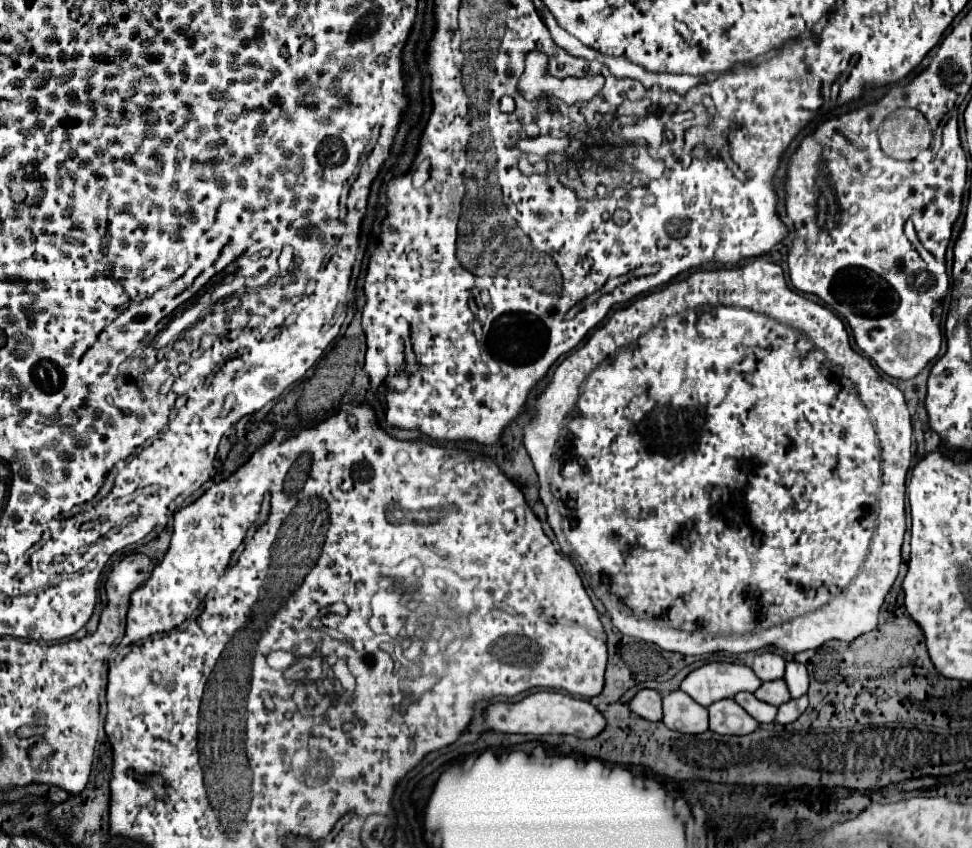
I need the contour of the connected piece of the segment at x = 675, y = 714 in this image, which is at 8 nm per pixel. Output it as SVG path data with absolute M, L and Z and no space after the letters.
M673 691L663 697L663 723L677 733L699 735L709 729L709 711L693 703L683 691Z

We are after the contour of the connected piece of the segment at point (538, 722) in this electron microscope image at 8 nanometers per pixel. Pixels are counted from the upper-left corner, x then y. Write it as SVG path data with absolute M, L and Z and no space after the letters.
M539 691L519 703L493 703L485 711L485 721L493 731L523 735L575 735L581 739L597 737L605 729L605 717L587 701L573 699L557 691Z

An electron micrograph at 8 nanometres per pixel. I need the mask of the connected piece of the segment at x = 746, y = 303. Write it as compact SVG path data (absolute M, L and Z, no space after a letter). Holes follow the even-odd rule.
M753 259L751 263L745 263L741 267L699 268L683 281L675 281L661 291L640 296L631 305L617 309L605 321L605 325L595 329L595 333L577 351L573 351L567 359L563 359L563 363L555 369L551 381L535 397L535 409L537 413L525 425L523 443L527 447L527 453L538 475L539 496L543 505L547 507L547 522L555 534L562 553L569 557L577 555L577 558L583 559L587 563L589 575L595 581L601 581L601 587L605 589L599 589L603 593L599 597L605 603L605 607L607 605L621 607L621 609L607 607L607 613L611 615L613 625L623 635L631 635L641 641L651 641L665 651L677 651L681 655L705 655L713 651L727 651L727 653L739 655L747 651L759 651L765 647L775 647L785 653L801 653L807 649L817 649L823 643L833 639L853 641L859 635L869 633L877 627L879 609L893 581L897 579L899 565L901 565L901 545L905 535L906 477L913 458L911 416L903 393L873 369L869 357L851 349L849 335L845 331L843 321L831 309L791 291L785 283L783 269L779 265L763 259ZM613 351L617 351L617 355L613 359L607 359ZM843 373L855 383L857 391Z

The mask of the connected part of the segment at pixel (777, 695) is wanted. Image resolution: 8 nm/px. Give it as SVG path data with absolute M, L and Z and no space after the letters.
M781 679L779 681L773 681L773 683L763 683L755 691L755 697L759 701L769 703L769 705L775 705L775 707L779 707L779 705L783 705L783 703L787 703L791 699L789 689L787 689L787 685Z

